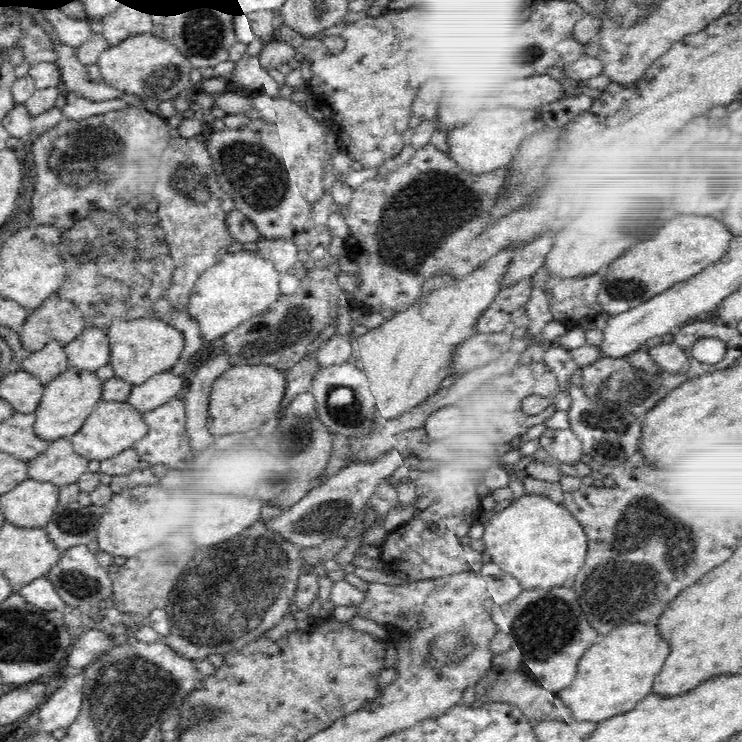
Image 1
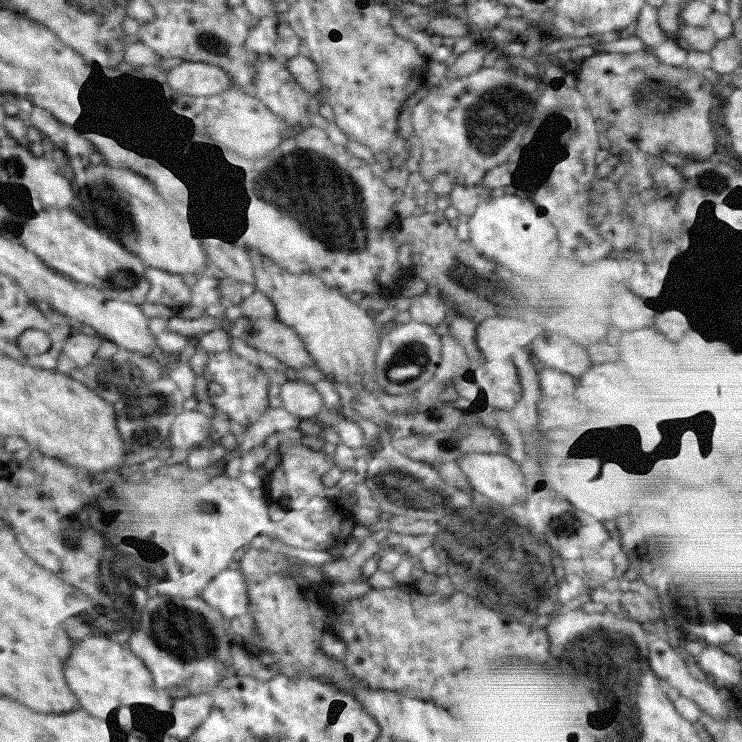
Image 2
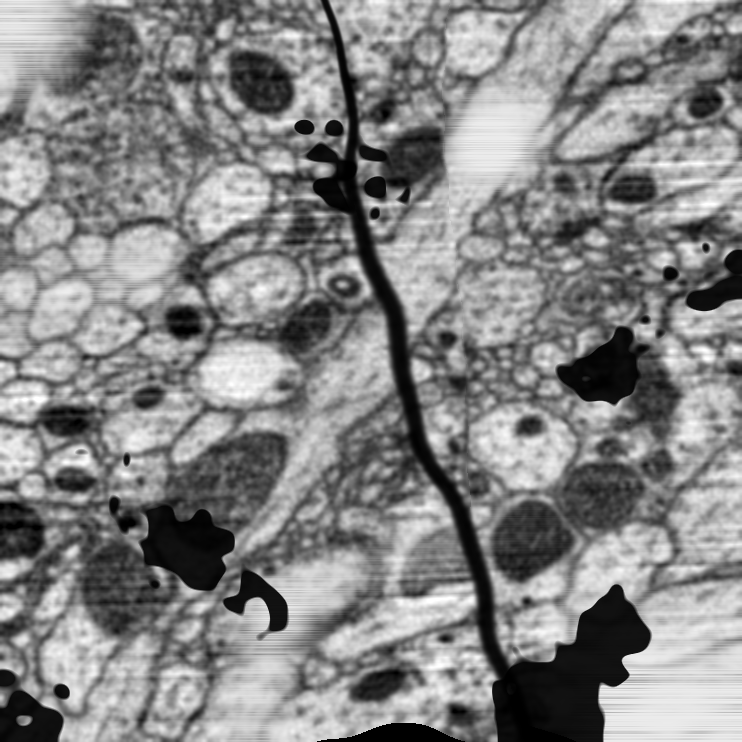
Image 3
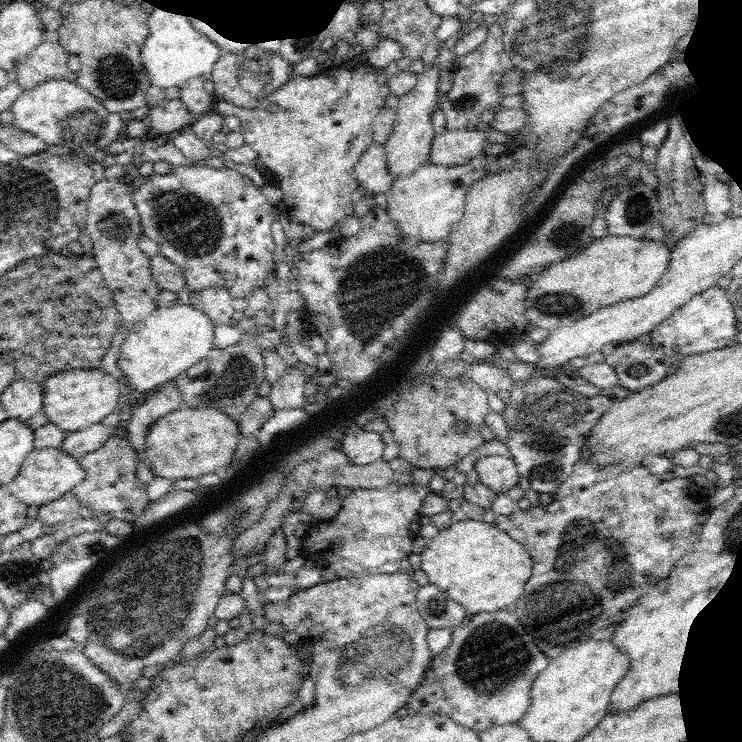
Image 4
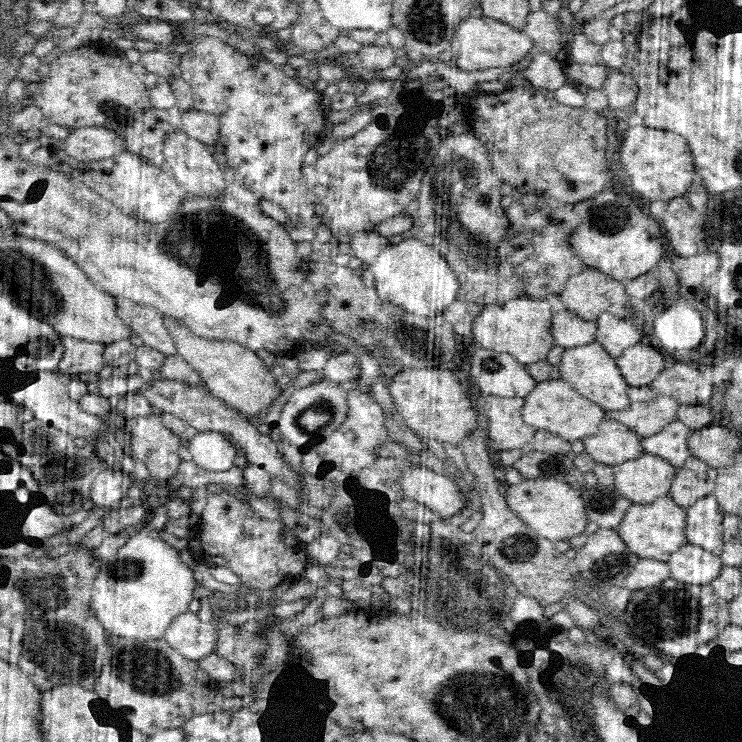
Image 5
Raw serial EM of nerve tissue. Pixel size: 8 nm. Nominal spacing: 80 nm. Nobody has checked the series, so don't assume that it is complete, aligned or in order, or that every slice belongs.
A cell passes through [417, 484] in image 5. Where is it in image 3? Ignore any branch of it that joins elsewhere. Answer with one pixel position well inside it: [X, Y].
[210, 429]

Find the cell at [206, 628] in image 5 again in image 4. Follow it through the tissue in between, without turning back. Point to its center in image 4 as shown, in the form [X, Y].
[438, 610]

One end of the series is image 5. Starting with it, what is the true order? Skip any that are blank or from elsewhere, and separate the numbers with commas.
5, 2, 1, 4, 3

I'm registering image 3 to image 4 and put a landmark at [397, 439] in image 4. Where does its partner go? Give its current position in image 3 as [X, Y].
[449, 357]

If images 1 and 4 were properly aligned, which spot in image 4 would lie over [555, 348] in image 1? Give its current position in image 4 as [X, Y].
[474, 365]

